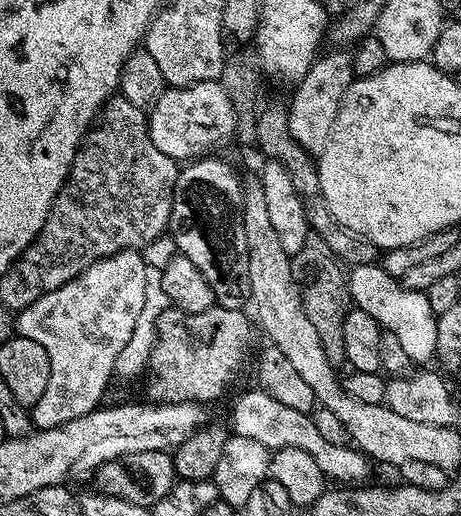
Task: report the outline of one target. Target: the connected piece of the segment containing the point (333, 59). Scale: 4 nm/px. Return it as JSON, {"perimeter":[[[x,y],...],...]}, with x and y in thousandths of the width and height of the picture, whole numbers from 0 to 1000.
{"perimeter":[[[740,91],[714,101],[722,103],[698,101],[666,145],[642,159],[638,172],[644,174],[636,180],[636,192],[623,200],[631,262],[640,262],[649,285],[681,300],[694,300],[709,285],[709,269],[718,269],[718,246],[727,246],[727,223],[735,223],[735,207],[770,155],[764,101]]]}

